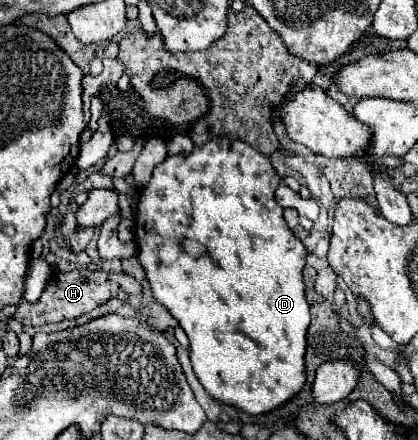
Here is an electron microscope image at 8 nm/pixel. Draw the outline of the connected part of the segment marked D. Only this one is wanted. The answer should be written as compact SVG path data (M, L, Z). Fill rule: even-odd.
M219 136L203 146L195 146L191 154L175 154L167 156L151 174L149 186L141 188L139 202L137 202L137 214L135 214L135 244L137 244L137 260L145 270L145 278L151 286L153 298L169 310L169 314L179 322L179 326L185 330L189 342L191 342L191 364L199 378L199 382L205 386L205 390L219 402L237 406L249 414L263 414L269 412L281 404L285 404L289 398L293 398L305 384L305 334L309 326L309 304L305 300L305 282L303 282L303 268L305 268L305 246L303 242L291 232L283 218L283 208L277 206L273 198L273 190L277 190L281 182L281 176L273 168L267 156L253 150L251 146L245 146L245 142L237 142L237 138ZM165 220L169 220L169 228L163 232ZM163 236L171 236L175 240L197 240L201 242L203 254L199 258L191 258L189 254L181 254L183 258L177 258L173 264L163 264L157 256L157 250L163 242Z

